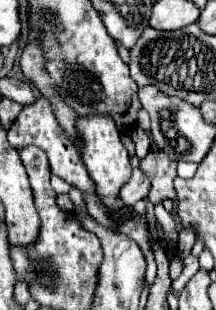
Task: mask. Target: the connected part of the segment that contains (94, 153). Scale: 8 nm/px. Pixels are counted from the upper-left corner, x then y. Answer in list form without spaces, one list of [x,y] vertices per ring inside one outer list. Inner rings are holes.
[[[89,117],[89,119],[81,119],[81,123],[77,123],[77,129],[81,131],[81,137],[85,139],[83,147],[81,147],[81,159],[95,183],[95,191],[101,197],[103,205],[109,211],[119,211],[125,205],[119,201],[117,193],[119,189],[129,181],[131,177],[131,163],[129,163],[129,153],[123,147],[121,139],[119,139],[119,131],[113,123],[113,119],[109,117]]]

